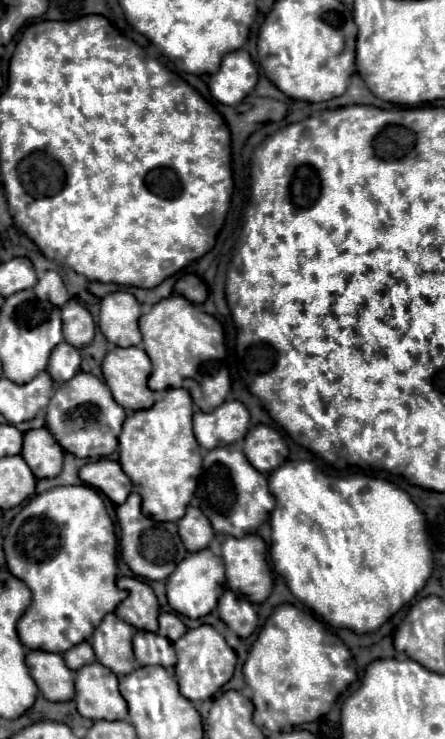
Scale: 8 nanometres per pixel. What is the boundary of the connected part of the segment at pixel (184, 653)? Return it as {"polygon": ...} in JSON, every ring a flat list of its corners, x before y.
{"polygon":[[202,624,194,630,188,630,180,640,174,642,178,664,176,664,176,680,182,696,192,702,212,698,234,674,236,668,236,652,226,644,224,636,208,624]]}

